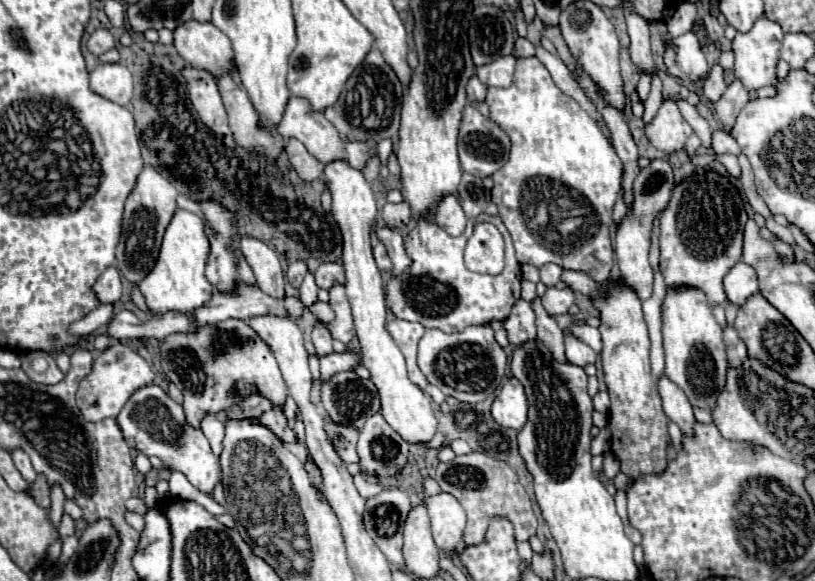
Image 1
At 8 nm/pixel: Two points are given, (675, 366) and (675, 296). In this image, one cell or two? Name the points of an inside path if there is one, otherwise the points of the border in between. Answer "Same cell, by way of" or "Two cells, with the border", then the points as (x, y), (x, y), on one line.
Same cell, by way of (678, 332)

